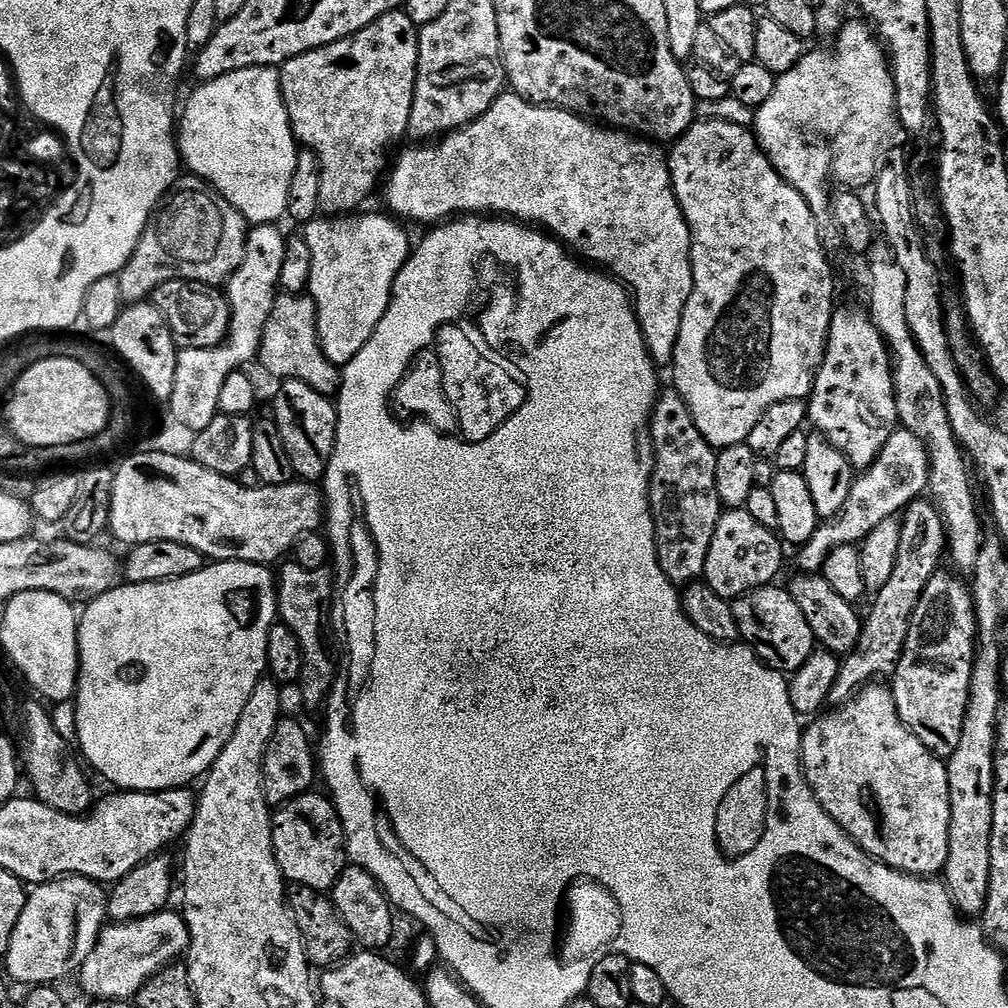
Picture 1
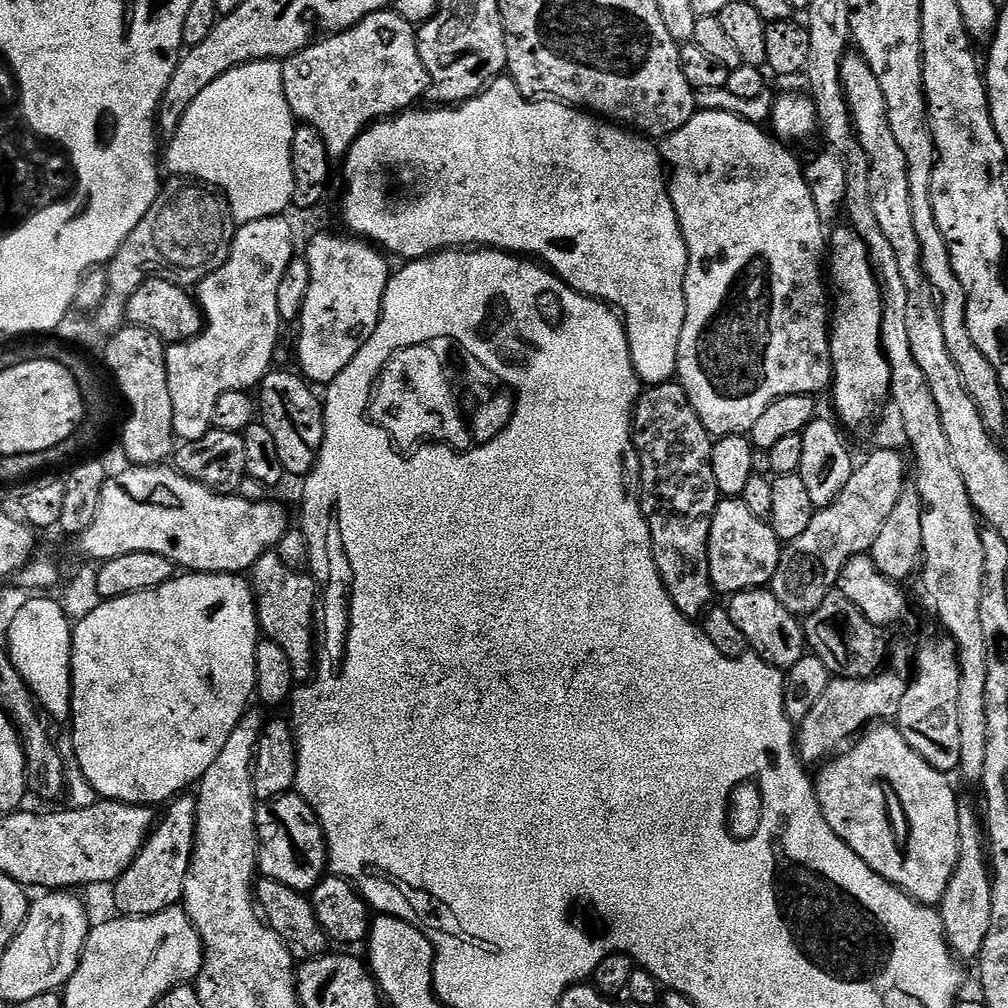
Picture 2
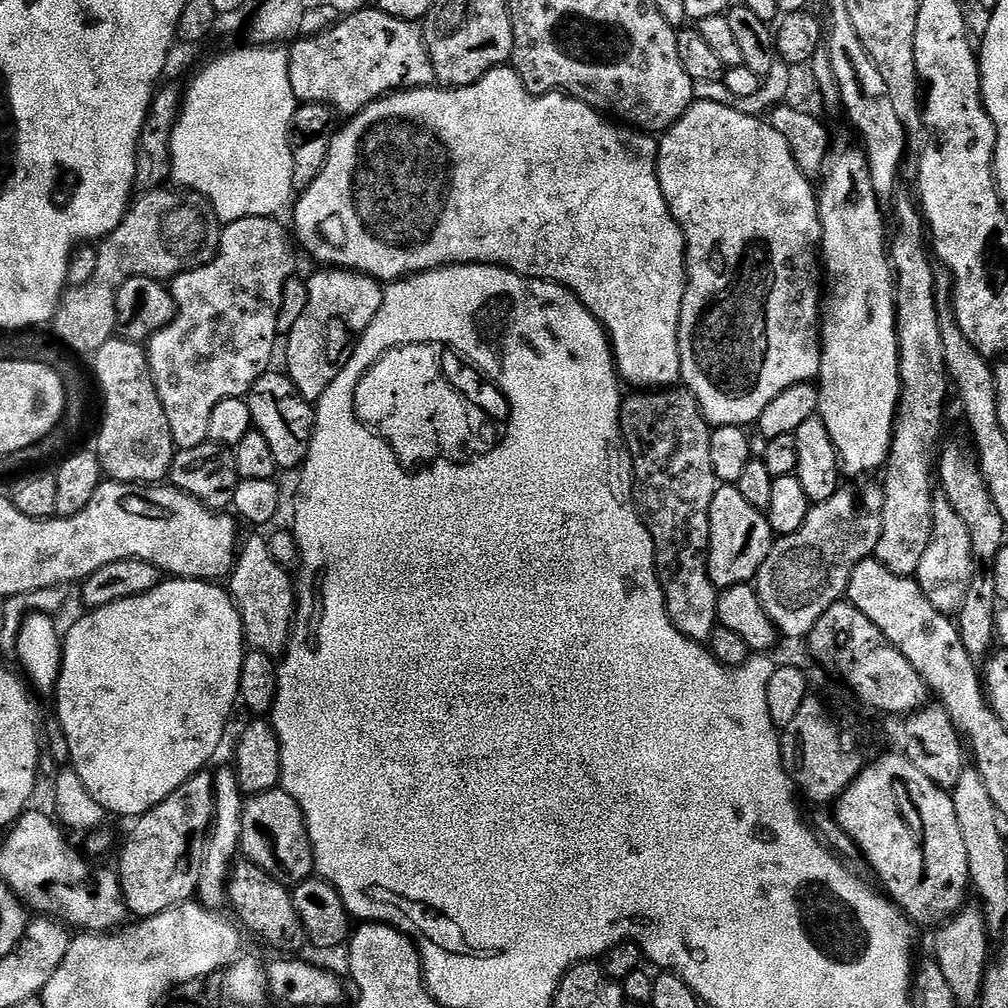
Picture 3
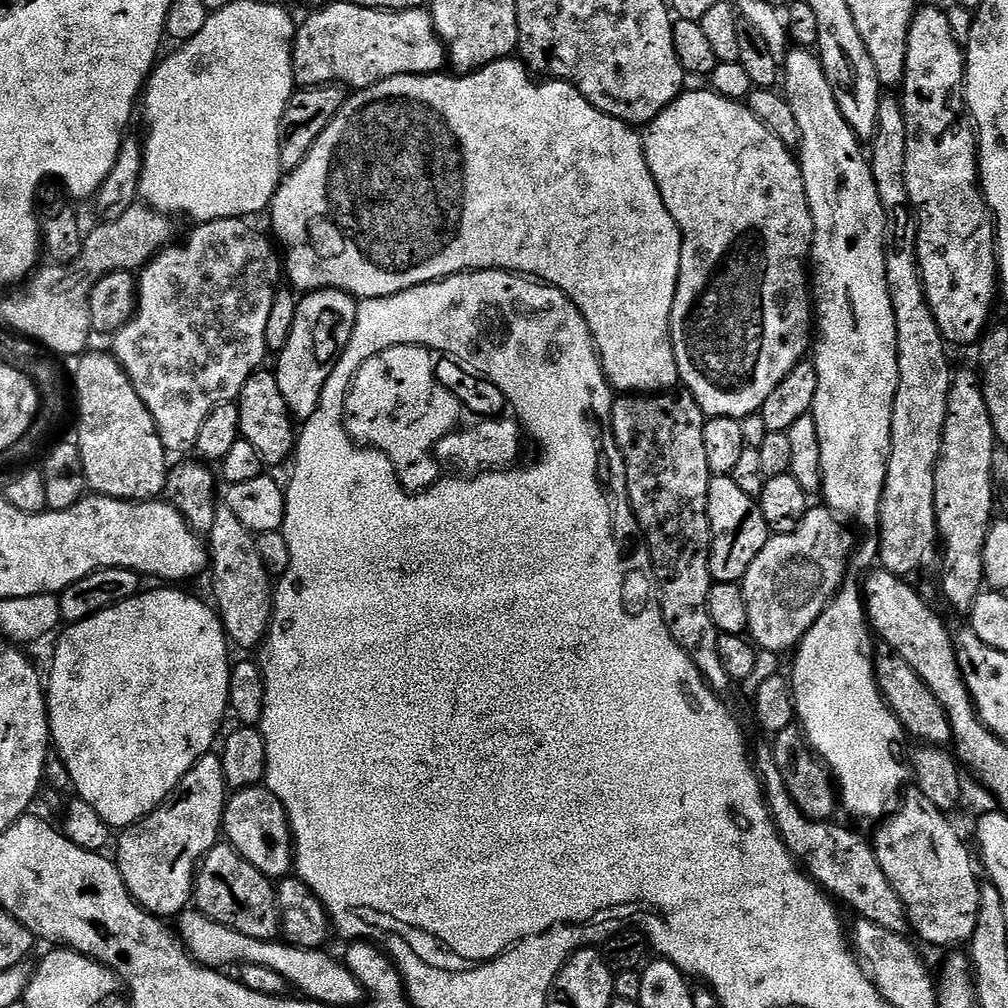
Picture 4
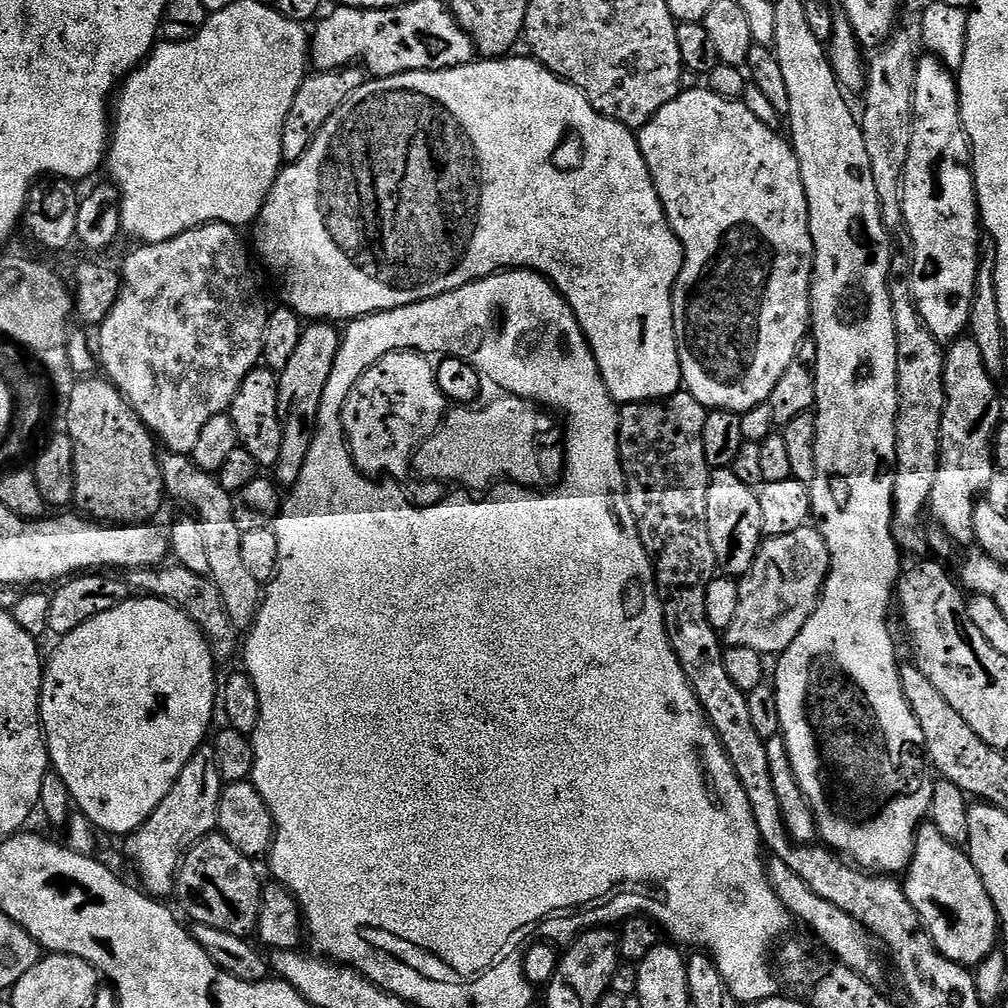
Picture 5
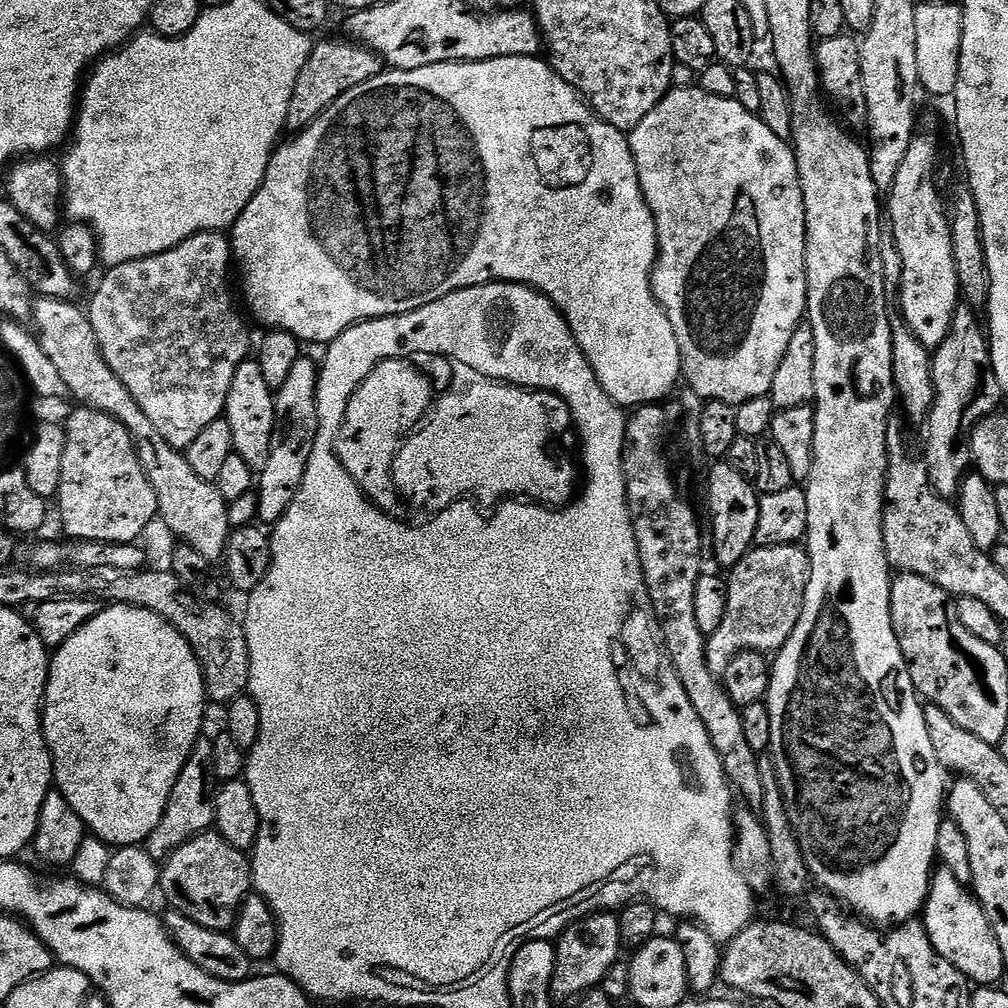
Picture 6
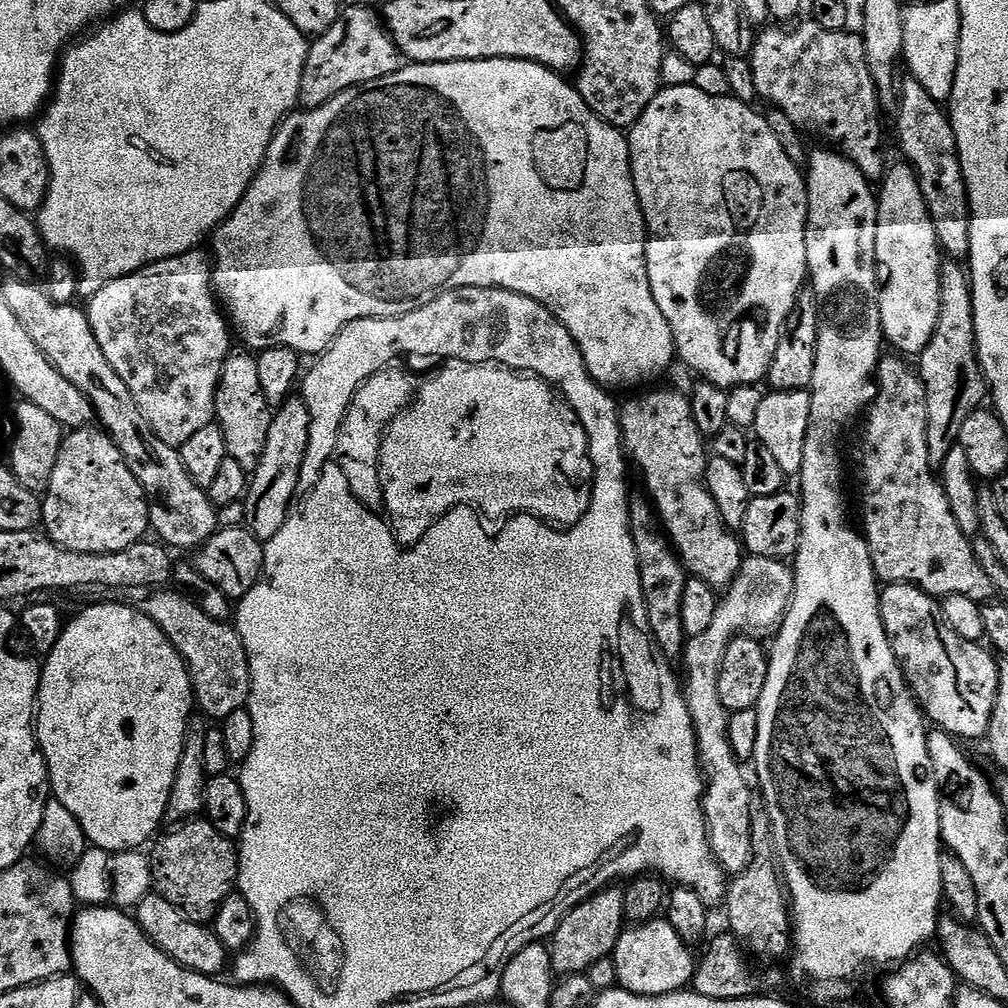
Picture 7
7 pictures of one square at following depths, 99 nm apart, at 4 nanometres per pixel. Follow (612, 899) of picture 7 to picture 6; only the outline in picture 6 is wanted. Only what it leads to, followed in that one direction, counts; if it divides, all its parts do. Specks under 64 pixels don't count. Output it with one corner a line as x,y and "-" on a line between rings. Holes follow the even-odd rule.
592,912
576,920
555,941
556,961
552,975
552,999
572,1002
584,992
599,988
606,970
621,959
622,945
618,930
619,915
613,912

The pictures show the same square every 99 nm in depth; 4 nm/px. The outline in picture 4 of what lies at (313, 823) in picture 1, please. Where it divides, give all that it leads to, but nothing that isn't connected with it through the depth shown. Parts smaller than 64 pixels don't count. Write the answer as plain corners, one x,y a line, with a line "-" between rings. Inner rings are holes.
267,786
241,788
229,795
224,805
222,832
227,843
236,849
236,853
246,858
250,866
254,866
269,880
279,882
293,871
292,827
282,802
278,802
278,798

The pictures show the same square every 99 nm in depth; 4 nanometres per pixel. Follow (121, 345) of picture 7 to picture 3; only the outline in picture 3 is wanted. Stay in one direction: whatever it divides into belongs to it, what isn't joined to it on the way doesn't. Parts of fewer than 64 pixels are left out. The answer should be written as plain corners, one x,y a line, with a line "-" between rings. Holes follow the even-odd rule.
251,216
225,223
220,234
220,251
216,253
216,257
210,263
203,264
201,268
184,272
171,281
170,291
176,303
176,316
165,328
148,337
146,357
148,359
148,374
152,378
152,385
156,387
156,394
162,404
162,410
166,412
166,422
172,431
172,443
176,445
177,449
193,448
205,443
208,440
208,431
210,430
210,413
214,410
214,406
218,406
218,402
222,402
226,398
247,397
254,382
258,382
258,378
273,367
272,351
275,350
276,339
278,339
276,327
284,297
284,284
294,274
295,268
292,267
296,264
296,256
292,253
293,237
290,235
289,229
287,232
278,221
279,219
267,216

